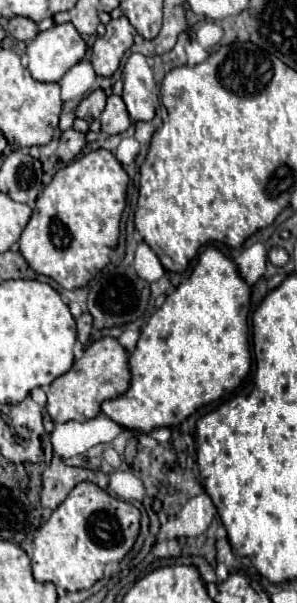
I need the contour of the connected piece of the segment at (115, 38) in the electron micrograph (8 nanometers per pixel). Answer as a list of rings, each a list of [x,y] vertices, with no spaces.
[[[125,16],[107,24],[105,36],[97,38],[91,48],[91,64],[99,76],[113,76],[119,68],[123,54],[133,44],[135,30]]]

